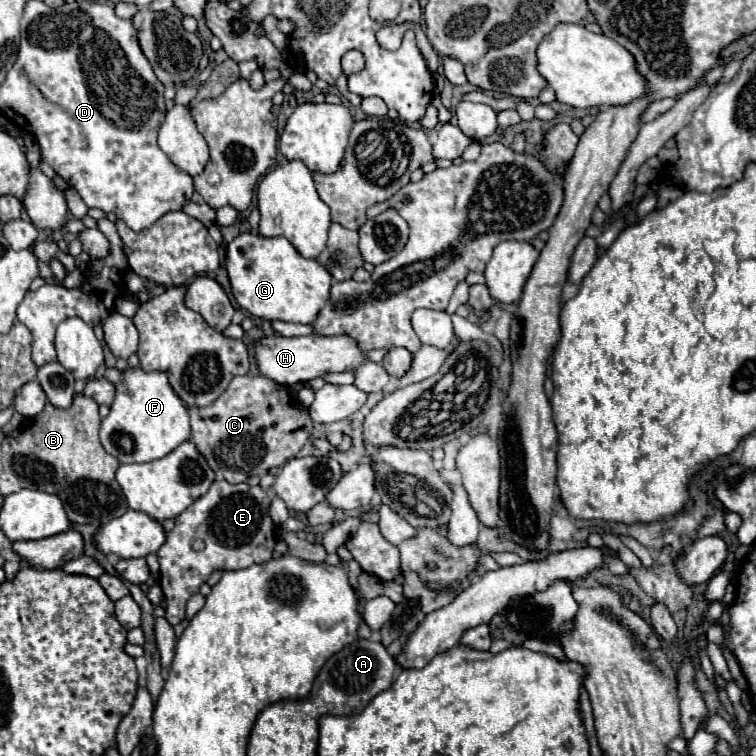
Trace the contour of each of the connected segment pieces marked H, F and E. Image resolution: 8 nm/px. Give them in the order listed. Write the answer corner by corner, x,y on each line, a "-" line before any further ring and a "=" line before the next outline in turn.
264,336
254,346
254,362
262,376
274,380
282,386
292,386
296,382
308,382
312,378
330,374
356,370
362,362
366,362
362,350
350,336
300,336
300,338
284,338
284,336
=
112,368
104,378
116,384
116,400
110,414
102,420
100,442
108,454
122,464
152,462
164,458
182,442
190,440
190,420
186,406
172,390
164,372
144,372
142,368
128,368
124,372
=
220,478
210,486
208,494
194,500
194,504
176,518
174,528
166,534
166,544
158,550
166,620
172,626
184,620
188,598
200,590
214,570
242,570
272,560
276,536
274,522
268,514
270,502
270,494
260,486
228,484

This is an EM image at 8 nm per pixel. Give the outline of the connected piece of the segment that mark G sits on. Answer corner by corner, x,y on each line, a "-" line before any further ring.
240,234
226,246
226,270
238,306
264,320
312,324
330,296
332,276
316,260
302,258
282,236
262,238

